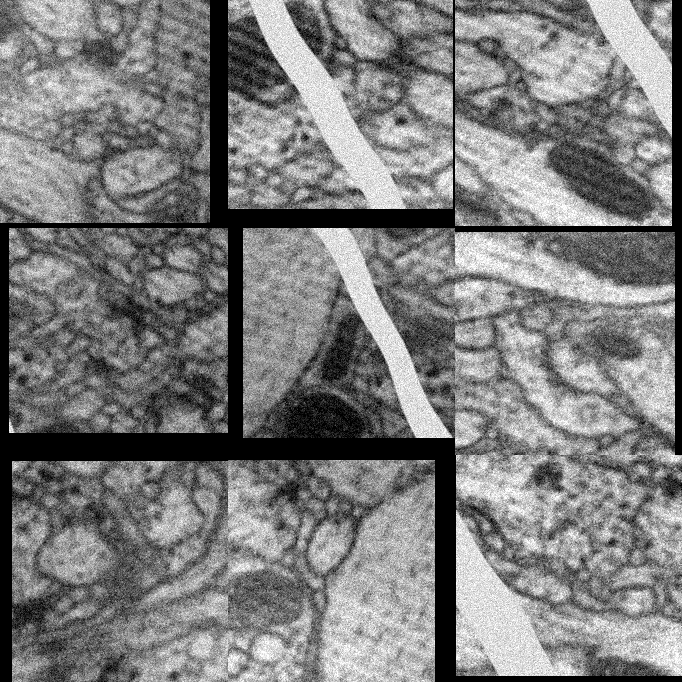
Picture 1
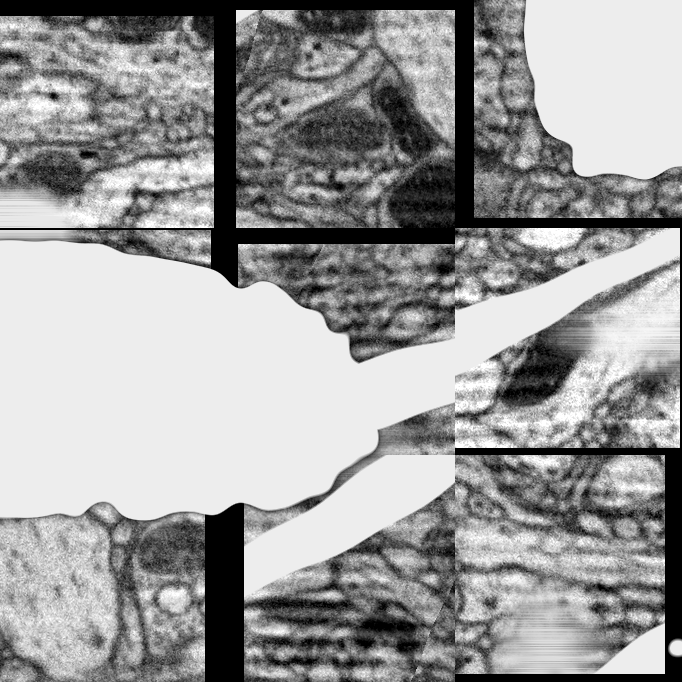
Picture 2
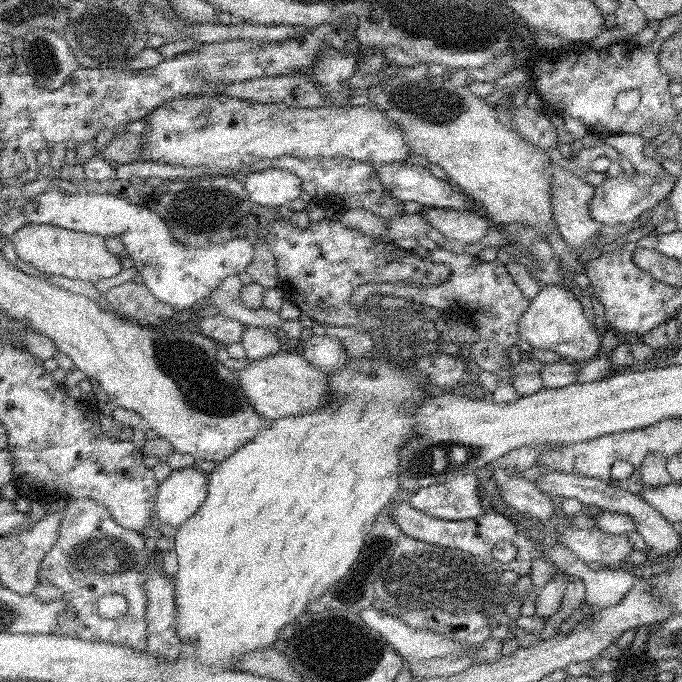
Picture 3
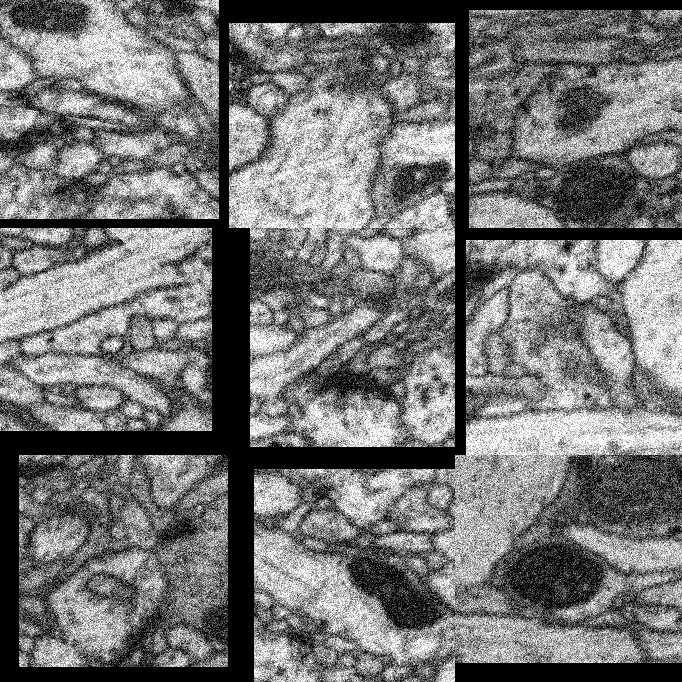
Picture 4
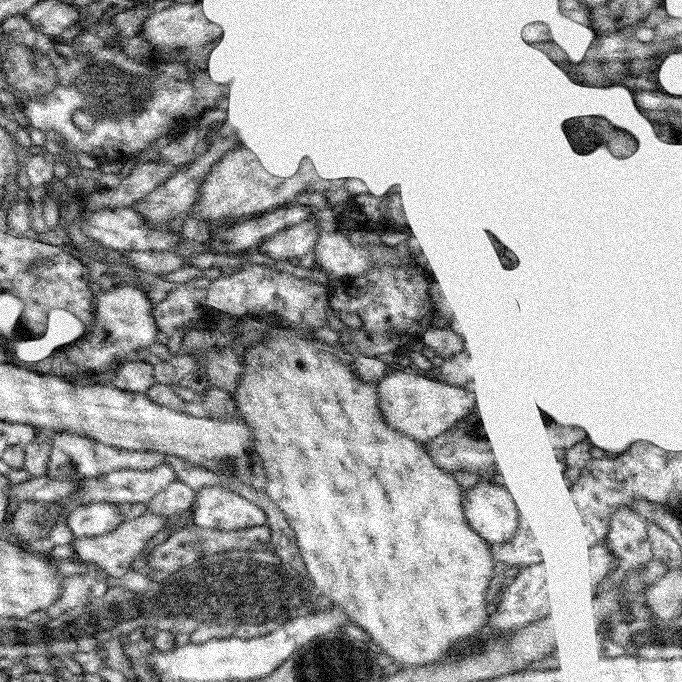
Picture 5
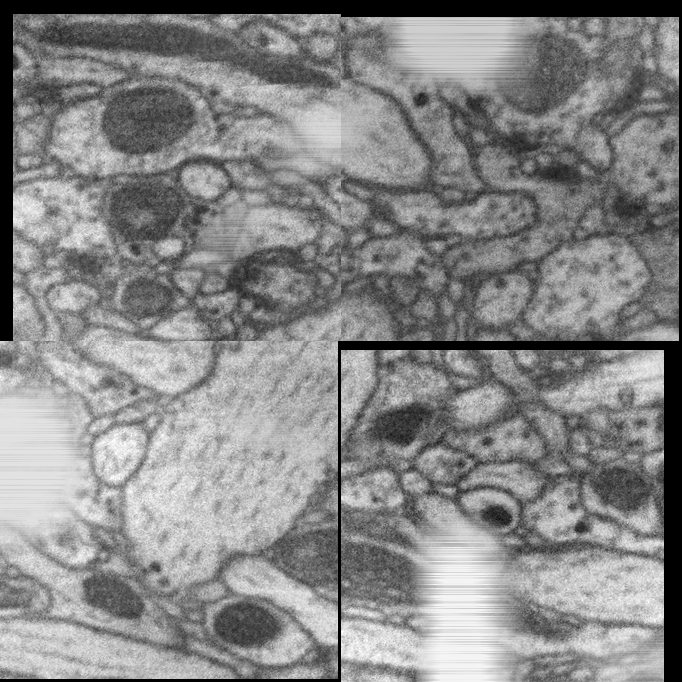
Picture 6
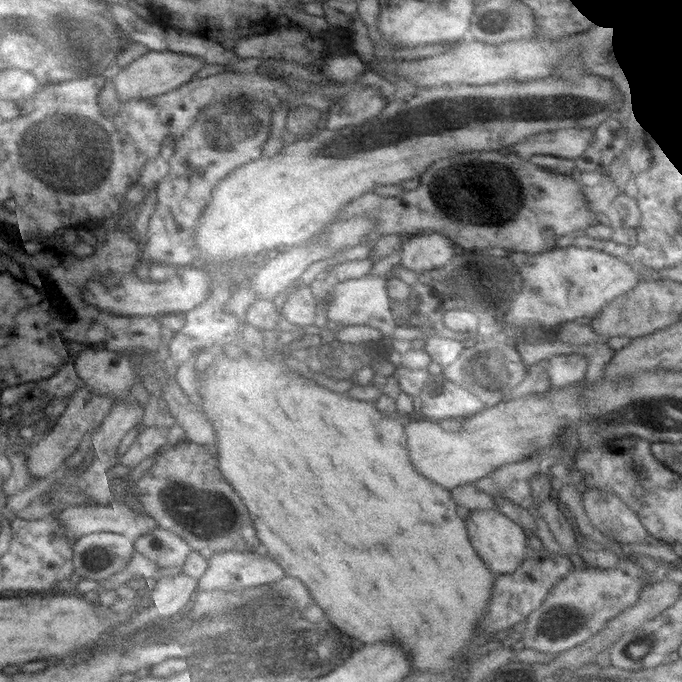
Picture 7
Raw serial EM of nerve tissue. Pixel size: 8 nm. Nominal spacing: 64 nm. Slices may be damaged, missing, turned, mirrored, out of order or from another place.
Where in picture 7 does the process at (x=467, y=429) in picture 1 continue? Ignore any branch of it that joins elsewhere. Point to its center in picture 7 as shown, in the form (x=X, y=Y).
(x=422, y=252)

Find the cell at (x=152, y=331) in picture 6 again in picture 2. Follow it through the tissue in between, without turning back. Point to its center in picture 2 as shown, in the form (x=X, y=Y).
(x=467, y=292)

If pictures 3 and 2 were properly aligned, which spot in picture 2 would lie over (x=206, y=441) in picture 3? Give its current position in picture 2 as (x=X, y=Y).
(x=548, y=426)

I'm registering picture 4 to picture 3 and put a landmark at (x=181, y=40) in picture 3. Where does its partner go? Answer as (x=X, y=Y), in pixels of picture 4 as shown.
(x=512, y=16)

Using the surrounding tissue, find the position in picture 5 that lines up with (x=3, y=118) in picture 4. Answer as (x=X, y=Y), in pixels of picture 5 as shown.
(x=396, y=204)

